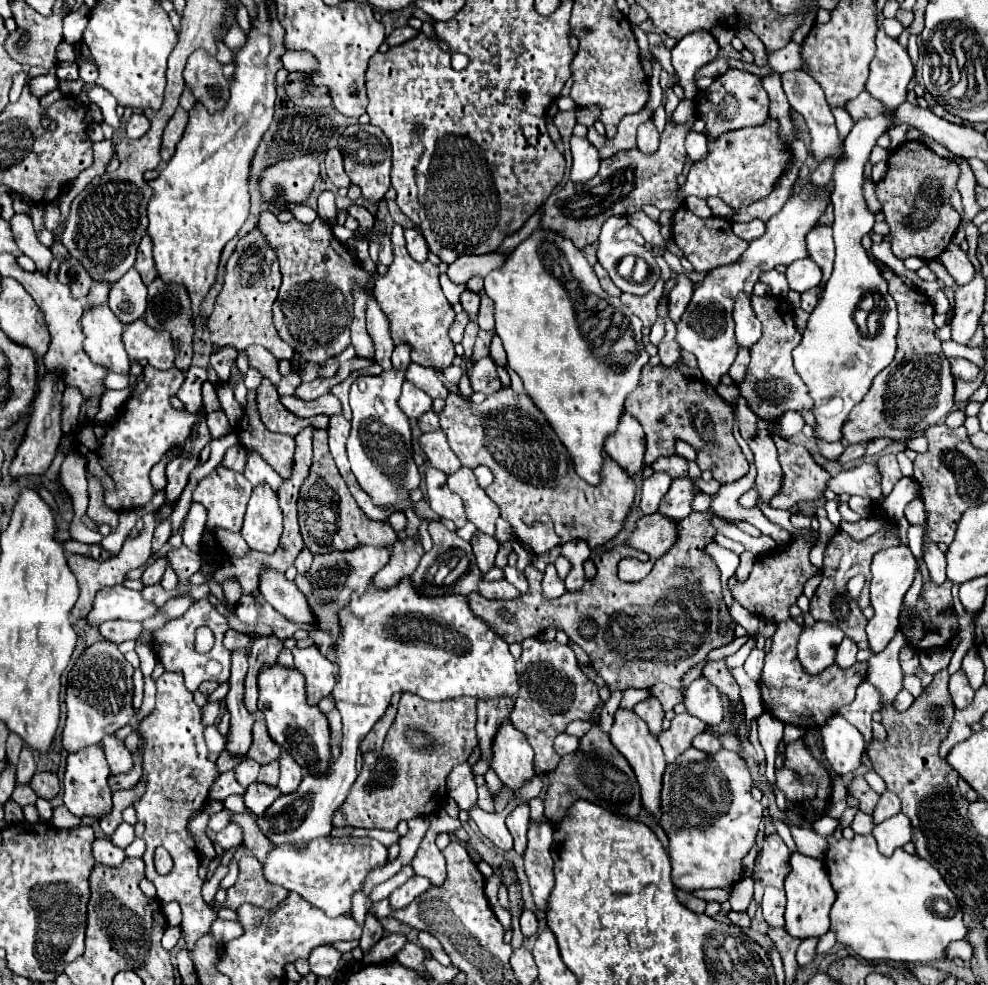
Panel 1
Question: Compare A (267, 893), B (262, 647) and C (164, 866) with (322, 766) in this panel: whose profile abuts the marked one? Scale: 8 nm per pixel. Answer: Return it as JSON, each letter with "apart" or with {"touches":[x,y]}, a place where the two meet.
{"A":"apart","B":{"touches":[258,685]},"C":"apart"}

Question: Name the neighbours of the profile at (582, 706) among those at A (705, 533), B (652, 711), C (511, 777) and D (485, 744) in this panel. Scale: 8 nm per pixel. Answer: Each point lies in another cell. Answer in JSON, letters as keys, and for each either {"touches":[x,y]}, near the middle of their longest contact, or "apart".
{"A":{"touches":[529,637]},"B":"apart","C":{"touches":[527,743]},"D":{"touches":[512,709]}}

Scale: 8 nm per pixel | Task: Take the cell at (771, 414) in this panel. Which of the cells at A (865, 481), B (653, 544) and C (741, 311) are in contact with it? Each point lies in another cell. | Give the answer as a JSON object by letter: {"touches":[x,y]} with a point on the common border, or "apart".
{"A":"apart","B":"apart","C":{"touches":[757,319]}}

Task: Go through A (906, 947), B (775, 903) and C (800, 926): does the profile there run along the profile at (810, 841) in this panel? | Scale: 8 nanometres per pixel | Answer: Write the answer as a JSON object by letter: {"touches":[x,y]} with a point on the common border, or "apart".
{"A":{"touches":[826,848]},"B":"apart","C":{"touches":[810,855]}}

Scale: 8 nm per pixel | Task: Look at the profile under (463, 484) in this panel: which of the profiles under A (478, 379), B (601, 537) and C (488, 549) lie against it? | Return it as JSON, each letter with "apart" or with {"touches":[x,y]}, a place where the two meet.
{"A":"apart","B":{"touches":[493,501]},"C":{"touches":[485,533]}}

